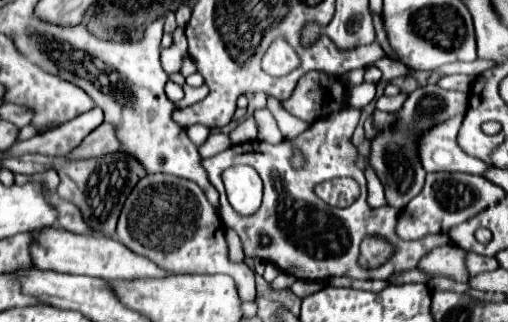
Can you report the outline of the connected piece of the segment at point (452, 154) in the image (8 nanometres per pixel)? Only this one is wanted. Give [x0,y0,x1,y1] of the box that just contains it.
[420,118,490,174]

